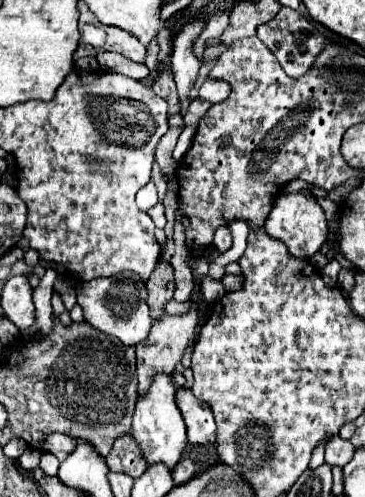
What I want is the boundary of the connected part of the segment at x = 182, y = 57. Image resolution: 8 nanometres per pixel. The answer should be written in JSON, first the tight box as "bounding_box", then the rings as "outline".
{"bounding_box":[172,21,204,117],"outline":[[[192,21],[186,23],[180,35],[174,39],[174,53],[172,53],[172,73],[178,87],[178,99],[180,99],[180,115],[184,117],[188,113],[188,107],[192,103],[190,89],[194,85],[194,79],[198,75],[200,63],[192,55],[192,41],[202,33],[204,21]]]}

